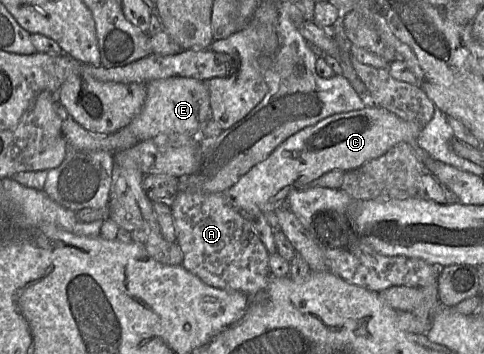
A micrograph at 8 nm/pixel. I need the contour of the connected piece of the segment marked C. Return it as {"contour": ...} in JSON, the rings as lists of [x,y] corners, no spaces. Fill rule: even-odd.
{"contour":[[[369,104],[360,110],[328,116],[287,138],[265,160],[241,176],[224,192],[224,196],[239,211],[259,210],[263,214],[271,214],[285,207],[286,199],[295,187],[330,171],[356,169],[382,156],[399,142],[414,142],[422,129],[416,123]]]}

